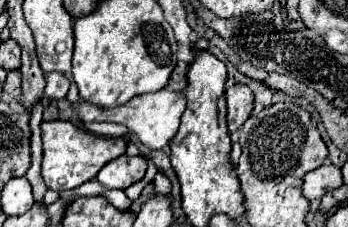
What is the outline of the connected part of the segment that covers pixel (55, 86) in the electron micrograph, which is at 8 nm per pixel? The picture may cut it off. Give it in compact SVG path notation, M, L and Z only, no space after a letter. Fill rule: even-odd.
M58 71L46 73L46 91L44 93L48 97L64 99L68 93L68 87L70 87L70 79L64 73L58 73Z

